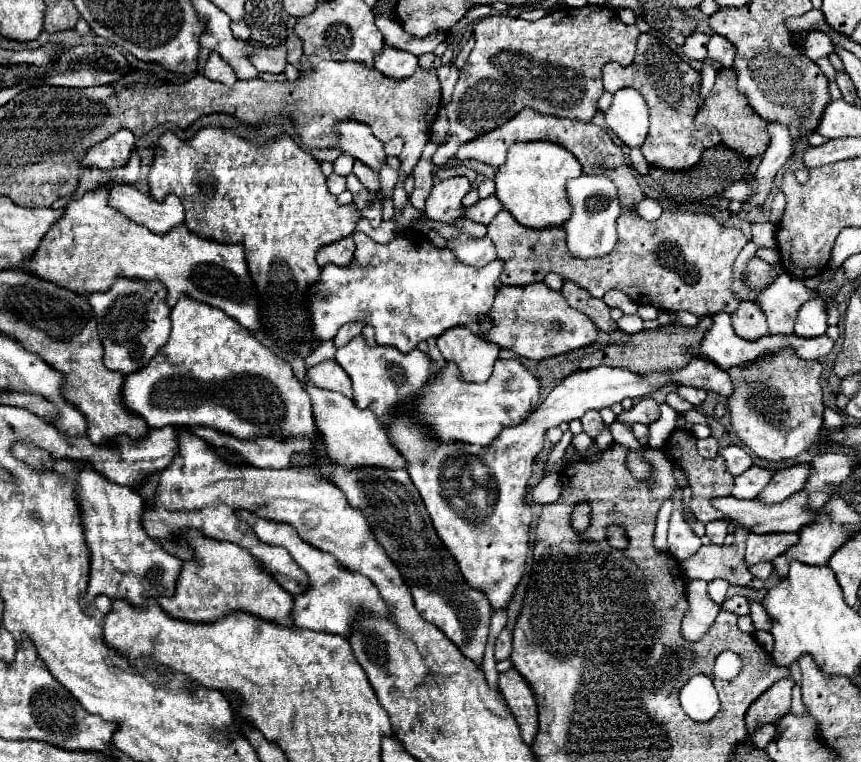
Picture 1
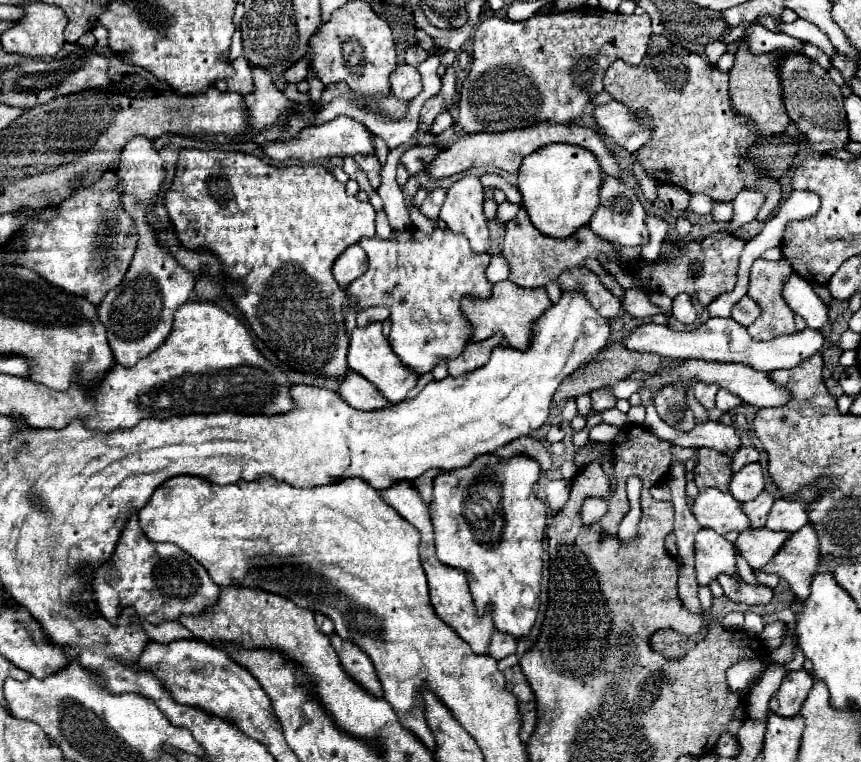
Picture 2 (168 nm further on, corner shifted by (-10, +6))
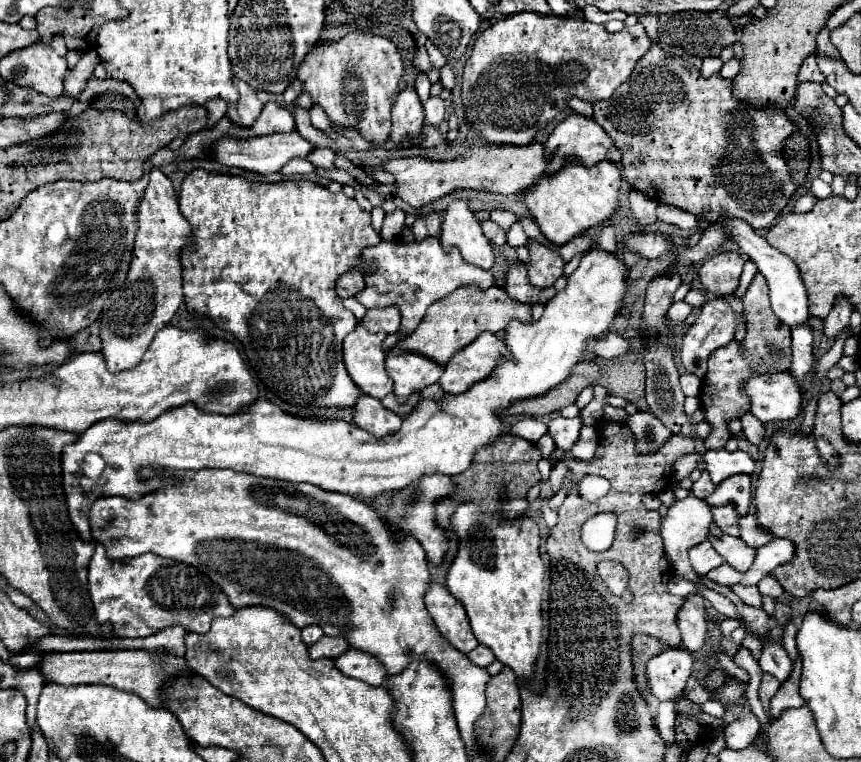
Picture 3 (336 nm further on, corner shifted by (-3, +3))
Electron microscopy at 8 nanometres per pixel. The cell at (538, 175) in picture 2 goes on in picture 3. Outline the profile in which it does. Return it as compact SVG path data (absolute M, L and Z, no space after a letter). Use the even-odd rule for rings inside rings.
M601 161L591 169L575 167L573 163L563 167L553 177L541 177L525 193L525 205L529 209L529 215L543 231L543 235L555 245L565 245L579 231L607 223L619 207L619 191L621 191L621 171L615 163Z

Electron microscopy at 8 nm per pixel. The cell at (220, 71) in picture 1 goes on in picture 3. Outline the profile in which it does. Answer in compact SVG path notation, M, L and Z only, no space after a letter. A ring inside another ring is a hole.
M233 79L233 83L239 91L239 101L235 107L227 109L227 117L237 127L251 127L255 123L257 115L261 115L263 103L257 99L257 93L245 81Z

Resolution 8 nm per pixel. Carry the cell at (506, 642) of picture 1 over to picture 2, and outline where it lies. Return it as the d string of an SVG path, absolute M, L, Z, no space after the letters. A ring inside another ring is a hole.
M494 632L490 648L488 648L488 654L492 658L496 658L496 660L502 660L502 658L514 654L514 652L516 652L516 638L508 636L504 632Z

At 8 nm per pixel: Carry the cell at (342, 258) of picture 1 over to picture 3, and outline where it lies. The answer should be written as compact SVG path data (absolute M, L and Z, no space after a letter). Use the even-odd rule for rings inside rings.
M349 271L345 273L339 281L337 281L337 295L341 299L347 299L347 297L355 297L359 291L365 289L365 281L363 277L357 273L357 271Z

